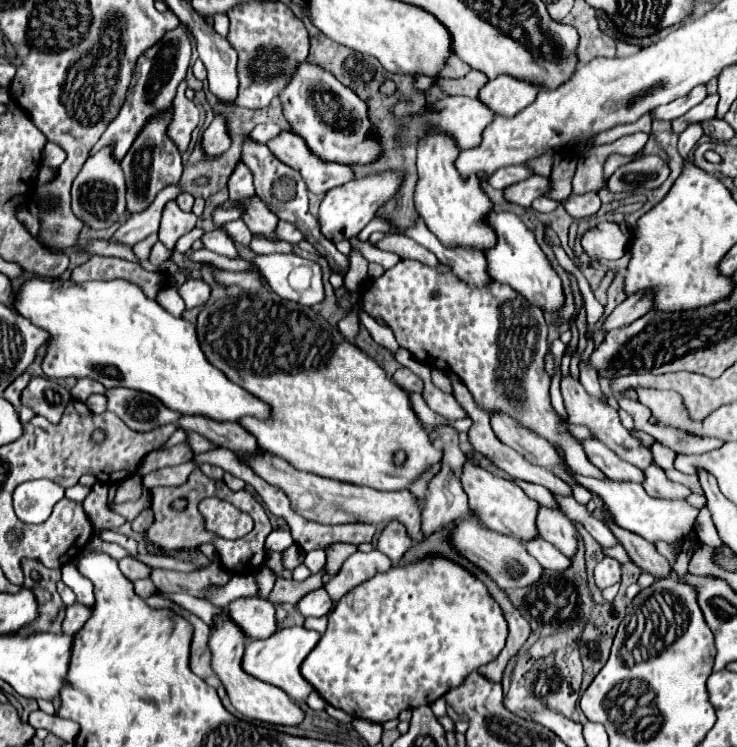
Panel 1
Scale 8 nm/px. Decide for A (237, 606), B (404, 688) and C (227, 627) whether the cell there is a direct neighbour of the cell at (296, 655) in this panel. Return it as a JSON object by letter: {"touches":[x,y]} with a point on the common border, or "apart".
{"A":{"touches":[265,636]},"B":{"touches":[303,660]},"C":{"touches":[261,679]}}

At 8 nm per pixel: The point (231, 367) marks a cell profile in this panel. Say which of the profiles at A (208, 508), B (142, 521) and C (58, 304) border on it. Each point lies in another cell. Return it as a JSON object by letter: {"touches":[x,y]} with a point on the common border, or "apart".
{"A":"apart","B":"apart","C":{"touches":[232,381]}}

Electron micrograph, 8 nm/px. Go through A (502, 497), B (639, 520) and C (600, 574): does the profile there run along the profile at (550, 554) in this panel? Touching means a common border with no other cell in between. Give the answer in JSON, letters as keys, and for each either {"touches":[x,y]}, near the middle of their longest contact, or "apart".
{"A":{"touches":[529,538]},"B":"apart","C":"apart"}

